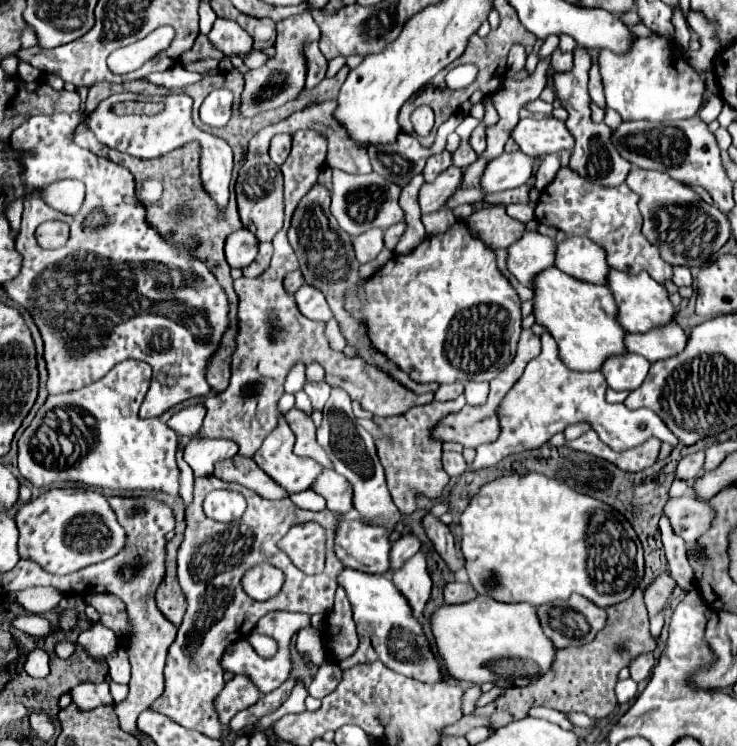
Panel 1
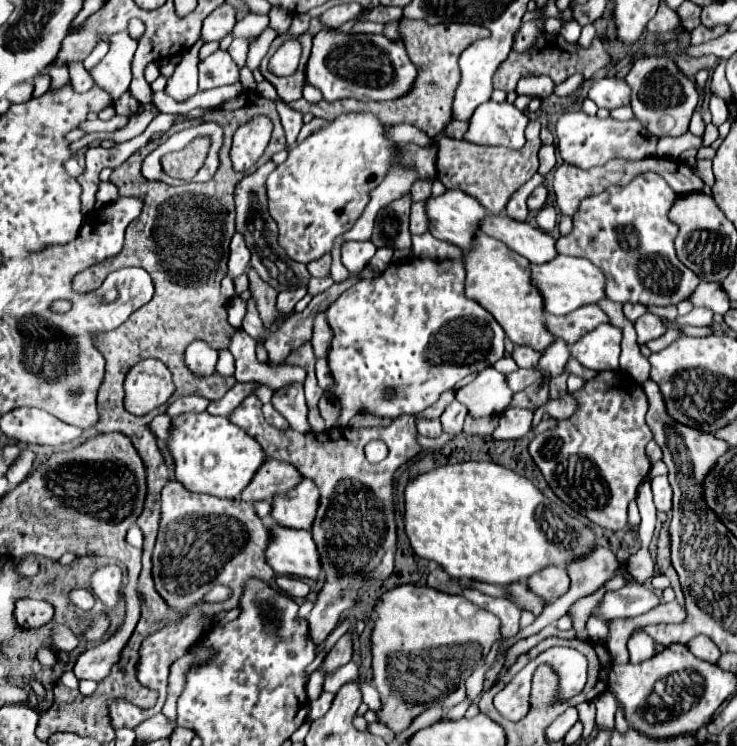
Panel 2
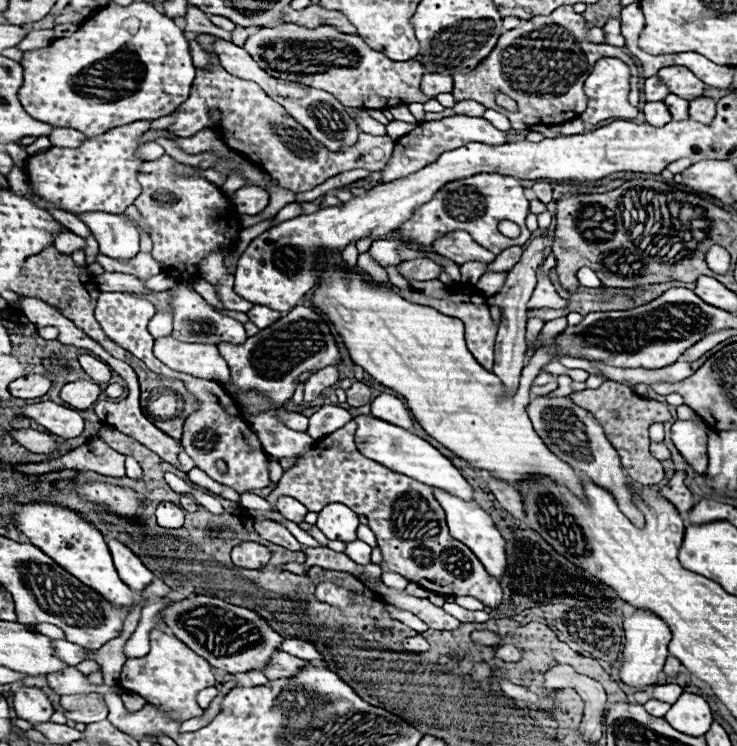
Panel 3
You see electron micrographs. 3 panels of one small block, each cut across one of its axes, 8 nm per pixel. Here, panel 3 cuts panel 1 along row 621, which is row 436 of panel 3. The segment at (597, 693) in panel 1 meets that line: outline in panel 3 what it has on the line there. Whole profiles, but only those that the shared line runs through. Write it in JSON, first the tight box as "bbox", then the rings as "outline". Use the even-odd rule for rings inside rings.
{"bbox":[570,380,670,484],"outline":[[[612,380],[604,381],[596,389],[585,389],[582,392],[574,392],[570,396],[572,400],[576,400],[576,404],[580,404],[582,408],[588,408],[588,412],[592,412],[596,420],[600,420],[608,440],[620,454],[622,464],[628,470],[628,476],[632,480],[640,480],[642,484],[658,484],[664,478],[662,464],[656,458],[652,458],[648,452],[648,444],[650,444],[648,428],[654,422],[666,422],[670,418],[666,404],[642,398],[632,388]]]}

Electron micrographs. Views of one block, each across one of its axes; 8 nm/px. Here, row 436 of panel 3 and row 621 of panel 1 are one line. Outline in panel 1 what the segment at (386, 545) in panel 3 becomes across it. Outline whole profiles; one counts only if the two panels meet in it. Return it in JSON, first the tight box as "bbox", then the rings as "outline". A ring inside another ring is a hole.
{"bbox":[322,586,358,662],"outline":[[[340,586],[336,590],[336,600],[332,610],[326,612],[324,624],[326,626],[322,628],[322,638],[324,638],[328,660],[340,662],[352,656],[358,648],[356,624],[352,620],[352,606],[346,598],[344,588]]]}

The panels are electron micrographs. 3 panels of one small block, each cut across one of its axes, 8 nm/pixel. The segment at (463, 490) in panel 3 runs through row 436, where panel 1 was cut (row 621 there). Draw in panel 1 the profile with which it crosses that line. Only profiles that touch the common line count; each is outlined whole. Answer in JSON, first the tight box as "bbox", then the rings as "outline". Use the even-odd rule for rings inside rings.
{"bbox":[340,570,446,684],"outline":[[[344,570],[340,574],[340,586],[344,586],[348,600],[354,610],[354,622],[358,628],[360,646],[356,654],[348,660],[344,660],[342,668],[352,668],[360,662],[376,662],[380,660],[386,668],[404,674],[408,678],[416,678],[426,684],[438,684],[446,680],[444,668],[440,660],[436,660],[430,642],[422,630],[422,624],[412,614],[412,606],[402,596],[402,592],[394,586],[392,580],[386,576],[374,576],[374,574],[356,574],[356,570]]]}

